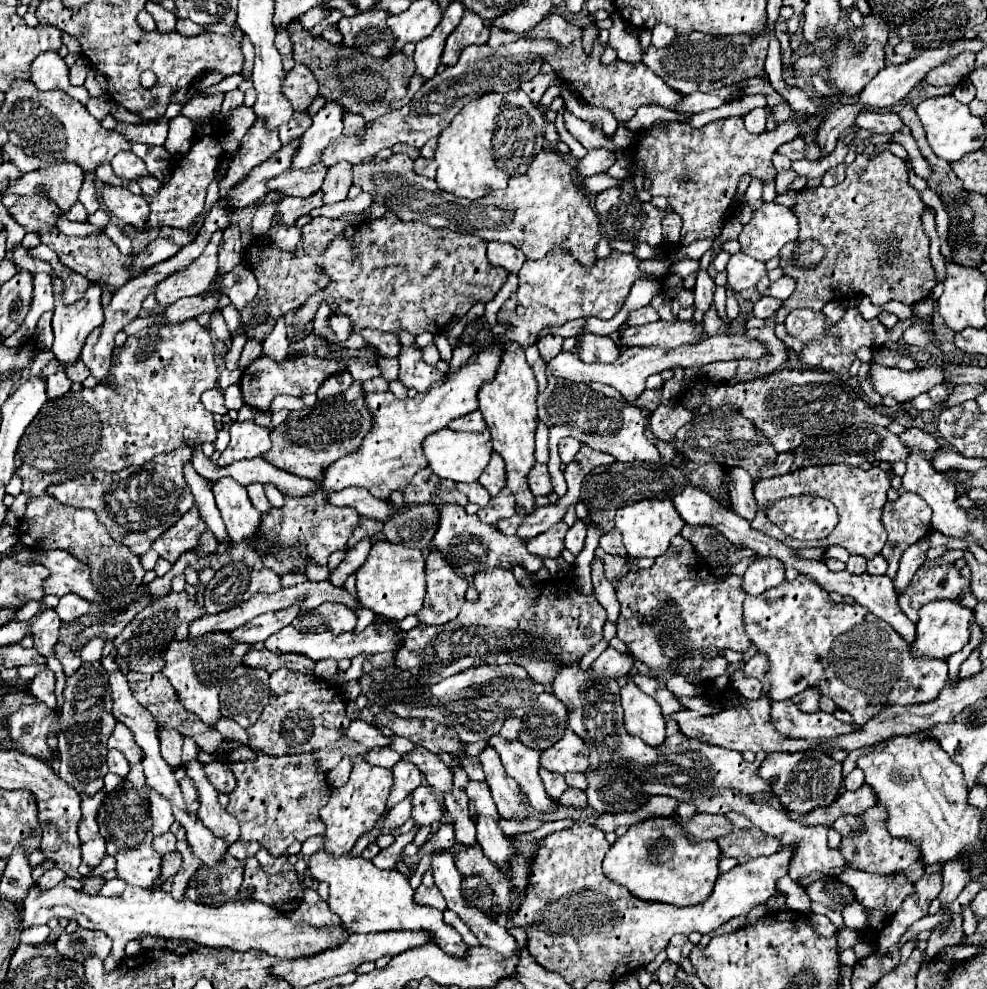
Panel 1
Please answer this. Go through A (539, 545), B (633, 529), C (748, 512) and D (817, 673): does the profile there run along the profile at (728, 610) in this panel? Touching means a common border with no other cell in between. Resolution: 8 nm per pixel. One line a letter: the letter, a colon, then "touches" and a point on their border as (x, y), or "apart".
A: apart
B: touches (668, 547)
C: apart
D: touches (743, 620)

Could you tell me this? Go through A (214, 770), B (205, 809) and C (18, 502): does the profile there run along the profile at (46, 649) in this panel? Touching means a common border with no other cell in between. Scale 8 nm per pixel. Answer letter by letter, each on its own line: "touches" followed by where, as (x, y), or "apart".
A: apart
B: apart
C: apart

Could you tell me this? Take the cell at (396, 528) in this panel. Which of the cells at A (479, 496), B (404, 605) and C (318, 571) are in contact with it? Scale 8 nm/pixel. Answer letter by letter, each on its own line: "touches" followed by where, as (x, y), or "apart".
A: apart
B: touches (405, 545)
C: apart

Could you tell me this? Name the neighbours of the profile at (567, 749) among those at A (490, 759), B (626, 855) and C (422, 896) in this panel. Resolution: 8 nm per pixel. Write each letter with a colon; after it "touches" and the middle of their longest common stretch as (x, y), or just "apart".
A: apart
B: apart
C: apart

